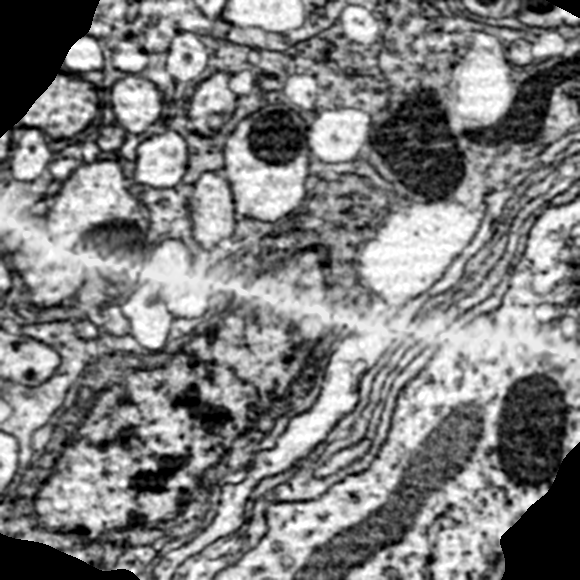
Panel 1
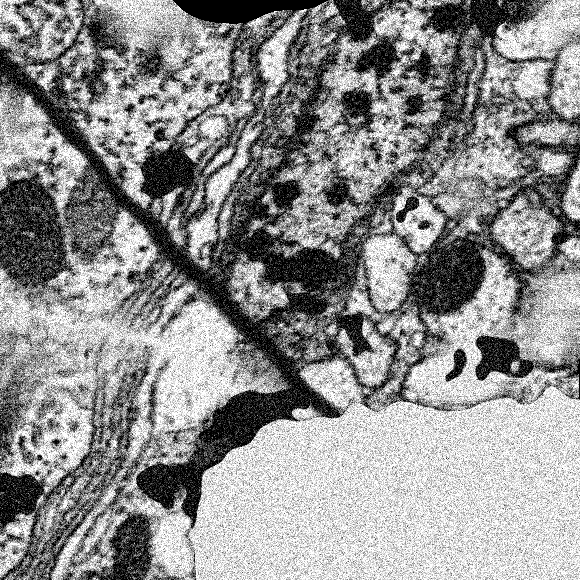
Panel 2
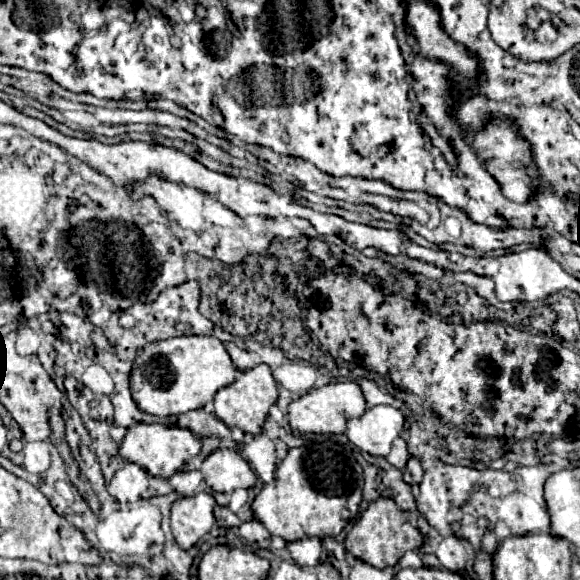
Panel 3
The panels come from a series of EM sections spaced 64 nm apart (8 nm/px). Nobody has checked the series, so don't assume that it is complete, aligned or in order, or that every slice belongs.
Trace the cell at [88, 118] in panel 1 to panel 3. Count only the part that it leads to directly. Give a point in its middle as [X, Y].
[231, 578]

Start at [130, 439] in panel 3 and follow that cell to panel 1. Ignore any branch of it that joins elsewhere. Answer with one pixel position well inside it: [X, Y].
[212, 104]

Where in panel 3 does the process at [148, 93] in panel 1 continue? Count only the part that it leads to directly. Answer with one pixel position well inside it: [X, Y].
[192, 519]

